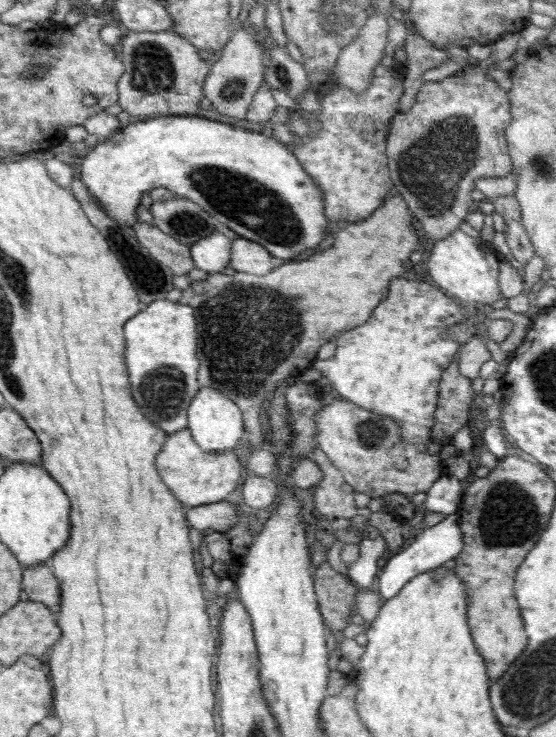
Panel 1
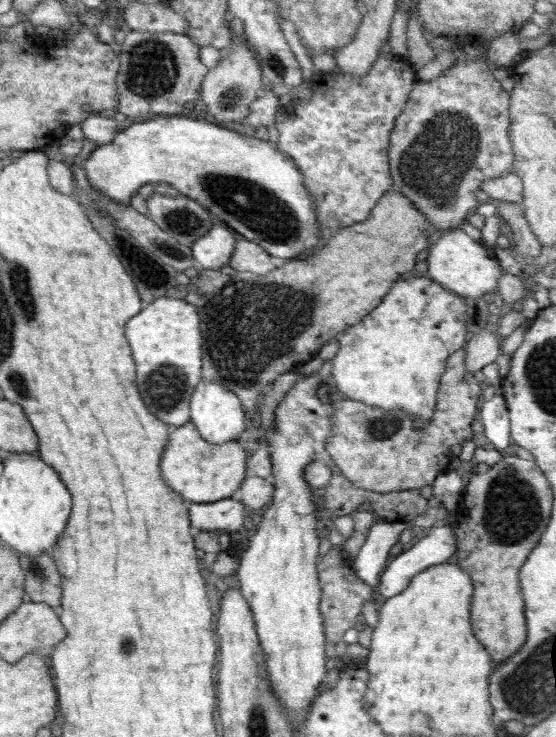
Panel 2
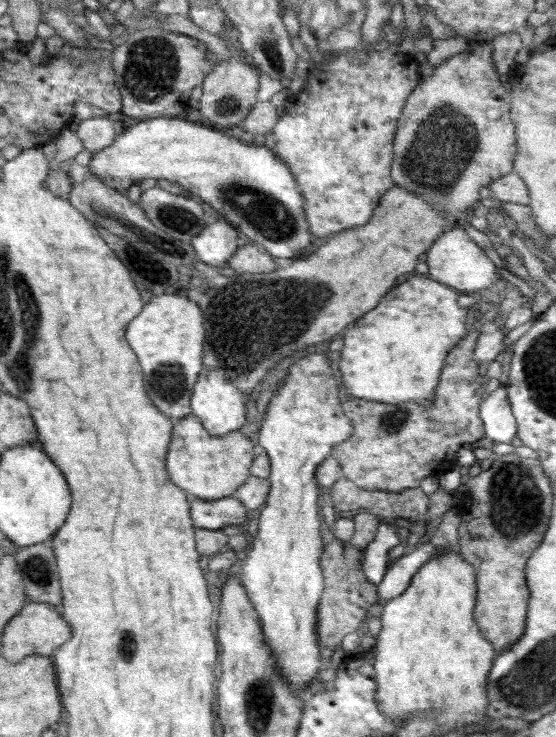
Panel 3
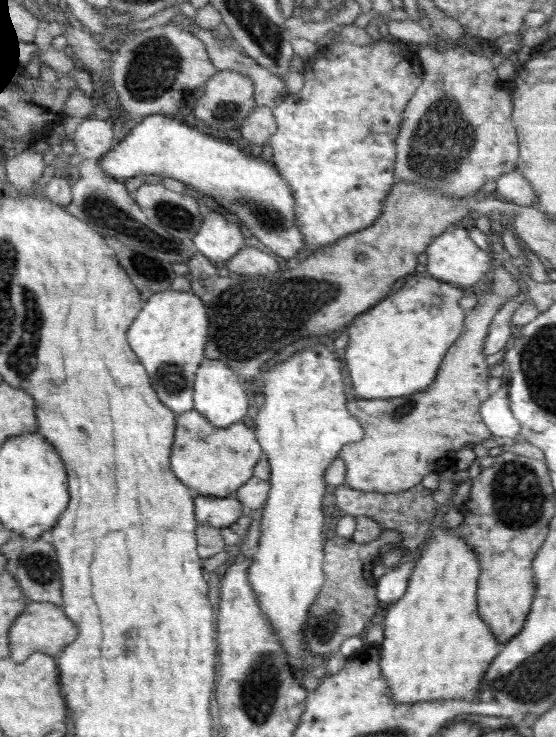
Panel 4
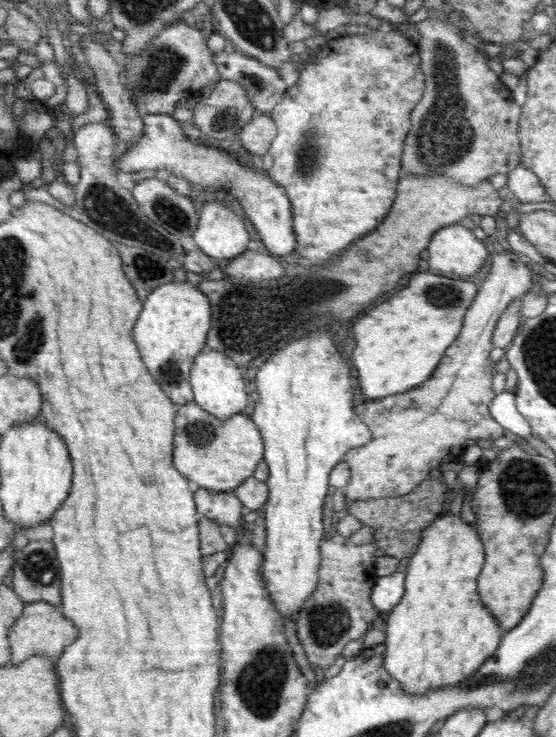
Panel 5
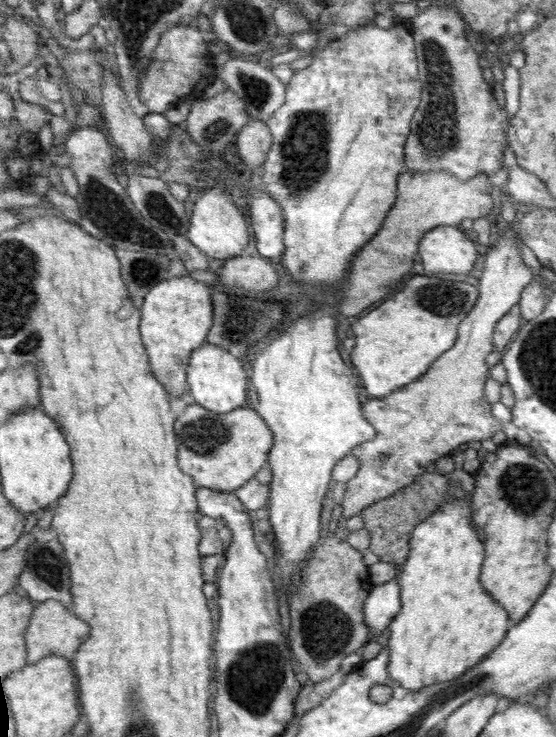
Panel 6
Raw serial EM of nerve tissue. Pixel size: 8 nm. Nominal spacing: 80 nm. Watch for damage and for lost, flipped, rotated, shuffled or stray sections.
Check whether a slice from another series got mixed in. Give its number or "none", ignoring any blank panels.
none

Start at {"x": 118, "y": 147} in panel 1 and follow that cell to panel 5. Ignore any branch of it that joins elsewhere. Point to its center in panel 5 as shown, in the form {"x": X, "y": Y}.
{"x": 164, "y": 146}

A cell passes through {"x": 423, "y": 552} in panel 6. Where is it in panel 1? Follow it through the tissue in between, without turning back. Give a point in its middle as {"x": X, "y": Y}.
{"x": 423, "y": 688}

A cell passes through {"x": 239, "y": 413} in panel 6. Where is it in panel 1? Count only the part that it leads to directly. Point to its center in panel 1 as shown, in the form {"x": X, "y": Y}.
{"x": 197, "y": 478}

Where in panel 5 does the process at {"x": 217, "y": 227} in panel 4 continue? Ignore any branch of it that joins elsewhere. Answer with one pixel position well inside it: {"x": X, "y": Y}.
{"x": 222, "y": 234}

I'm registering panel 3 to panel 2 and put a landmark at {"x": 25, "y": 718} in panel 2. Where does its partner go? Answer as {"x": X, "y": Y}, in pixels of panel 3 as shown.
{"x": 25, "y": 718}

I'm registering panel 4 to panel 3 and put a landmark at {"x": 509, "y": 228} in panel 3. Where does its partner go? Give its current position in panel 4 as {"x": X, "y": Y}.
{"x": 509, "y": 228}

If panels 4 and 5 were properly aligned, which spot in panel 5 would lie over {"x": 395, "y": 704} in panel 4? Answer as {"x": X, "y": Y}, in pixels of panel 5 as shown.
{"x": 392, "y": 702}

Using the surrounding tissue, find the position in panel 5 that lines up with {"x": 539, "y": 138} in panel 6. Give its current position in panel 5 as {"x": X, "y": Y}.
{"x": 548, "y": 137}

